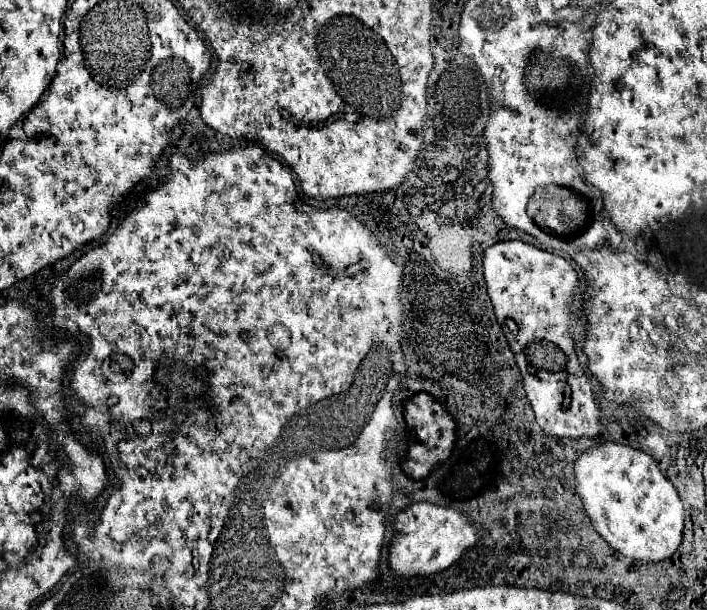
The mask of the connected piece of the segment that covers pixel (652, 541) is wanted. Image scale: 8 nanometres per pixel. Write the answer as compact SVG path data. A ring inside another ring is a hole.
M603 442L581 454L575 462L575 478L591 524L611 548L627 558L651 562L665 560L677 550L685 508L675 486L659 472L649 454L625 444Z

